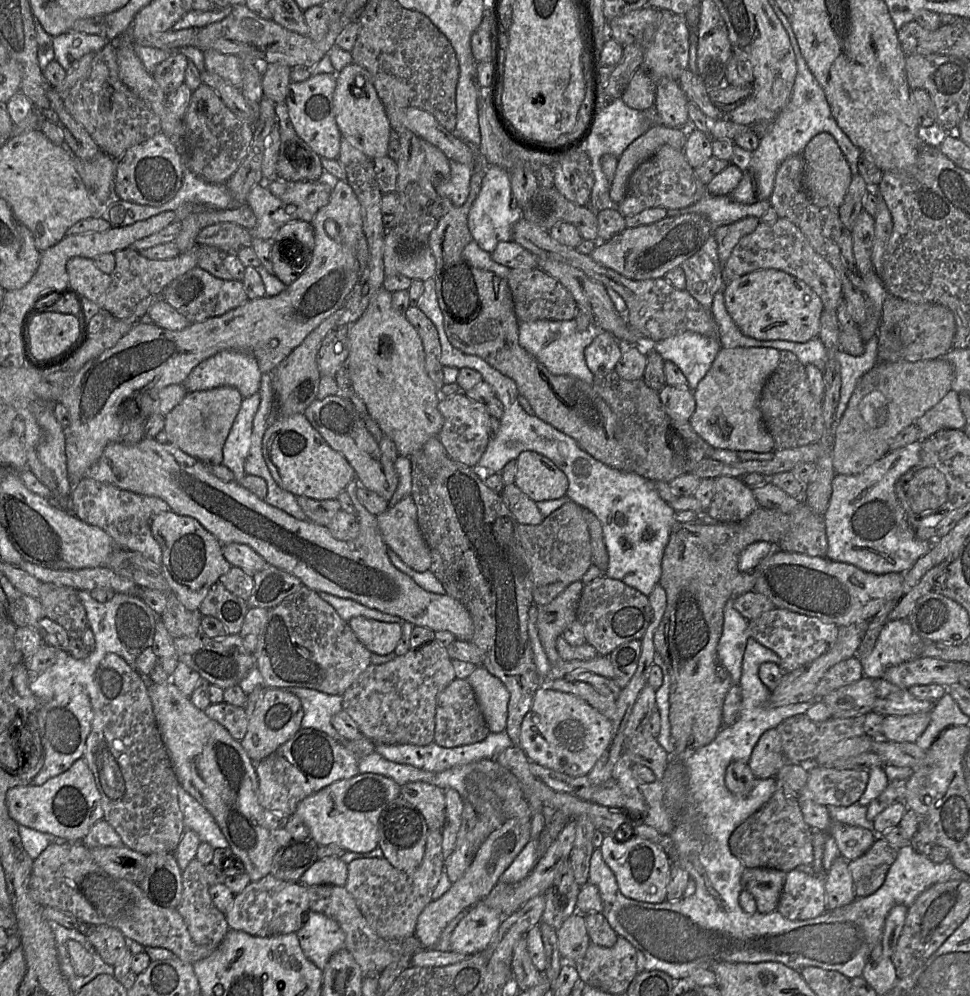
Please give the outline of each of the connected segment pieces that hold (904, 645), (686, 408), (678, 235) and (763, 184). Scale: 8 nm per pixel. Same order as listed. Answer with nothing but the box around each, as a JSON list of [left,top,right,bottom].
[[861,619,922,679],[659,383,695,422],[590,213,710,280],[750,33,862,200]]

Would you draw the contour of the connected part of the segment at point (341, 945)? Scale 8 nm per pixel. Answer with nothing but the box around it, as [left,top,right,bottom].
[297,910,345,970]

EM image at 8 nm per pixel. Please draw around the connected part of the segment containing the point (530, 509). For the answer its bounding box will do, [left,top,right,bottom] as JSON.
[500,485,545,525]

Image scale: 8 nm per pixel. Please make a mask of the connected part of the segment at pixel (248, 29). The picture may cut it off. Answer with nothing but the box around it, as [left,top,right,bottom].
[194,4,357,68]

